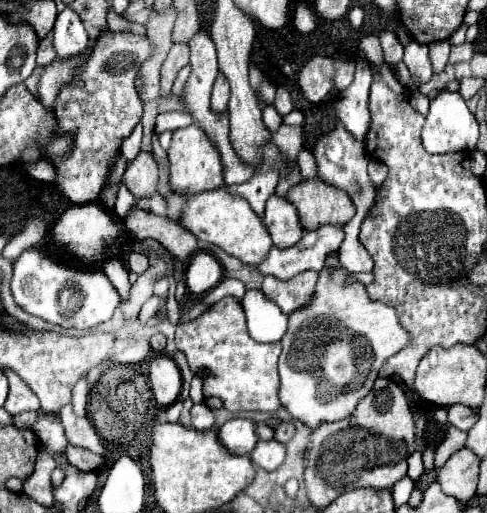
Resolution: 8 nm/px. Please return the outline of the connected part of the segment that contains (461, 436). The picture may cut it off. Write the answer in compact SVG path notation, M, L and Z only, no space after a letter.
M449 426L447 432L445 432L443 442L441 442L441 444L437 446L437 450L435 450L435 452L437 452L437 454L435 454L435 466L437 466L437 468L443 466L453 452L457 452L457 450L461 450L461 448L465 446L465 442L467 442L467 432L461 432L461 430Z

